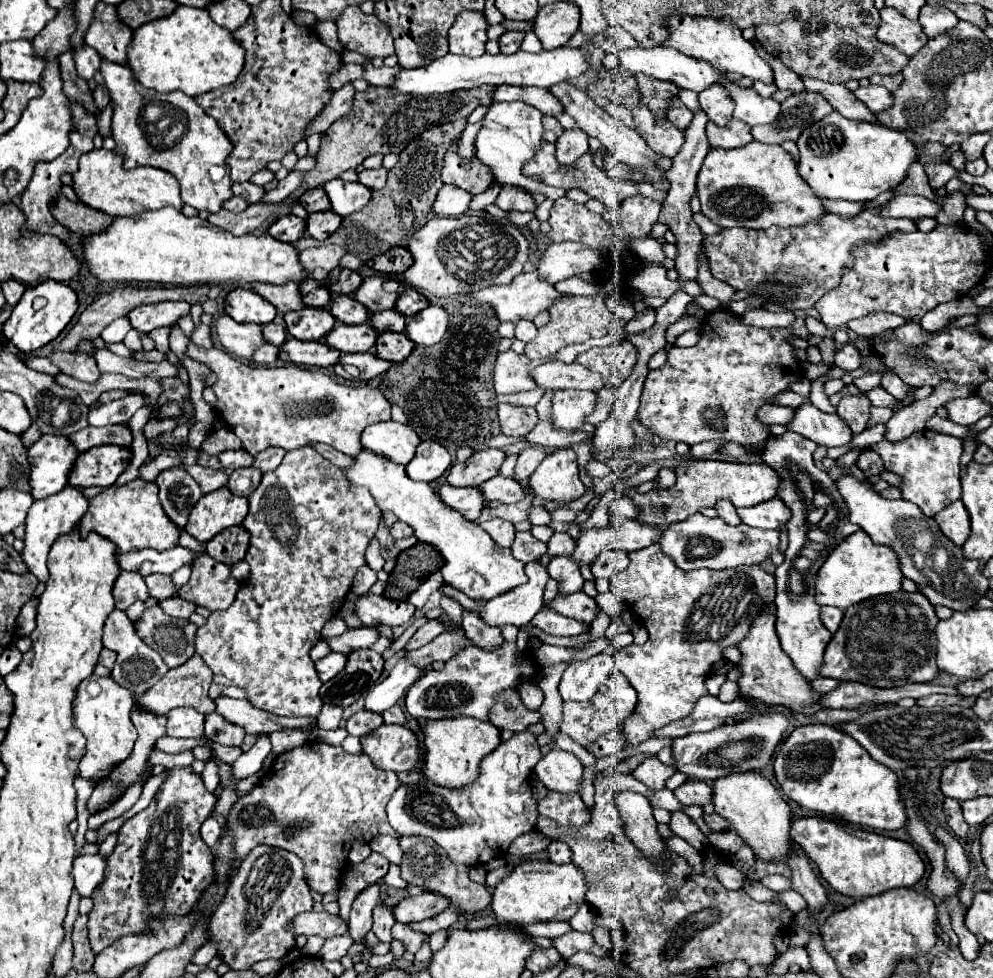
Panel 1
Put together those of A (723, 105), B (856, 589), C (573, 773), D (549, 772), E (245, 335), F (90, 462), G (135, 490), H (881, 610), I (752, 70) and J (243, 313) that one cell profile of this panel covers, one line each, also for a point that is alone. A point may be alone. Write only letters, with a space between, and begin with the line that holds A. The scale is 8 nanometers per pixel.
A
B
C D
E
F
G
H
I
J

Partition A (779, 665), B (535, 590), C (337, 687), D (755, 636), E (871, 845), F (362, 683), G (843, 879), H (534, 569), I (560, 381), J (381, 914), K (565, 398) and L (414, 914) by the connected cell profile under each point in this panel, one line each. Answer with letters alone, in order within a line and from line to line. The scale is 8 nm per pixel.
A D
B H
C F
E G
I
J
K
L

